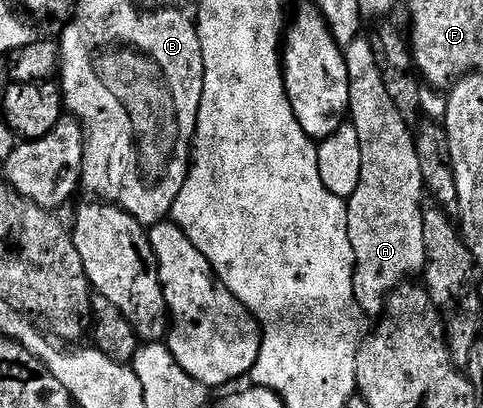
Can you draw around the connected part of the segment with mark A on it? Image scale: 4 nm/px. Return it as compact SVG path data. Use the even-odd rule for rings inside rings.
M370 40L355 41L346 46L345 56L349 71L349 110L350 124L355 126L361 139L361 183L357 183L357 191L347 201L347 234L355 256L355 278L353 291L361 311L368 318L375 319L383 312L391 292L404 284L414 273L422 274L427 267L427 247L425 245L425 223L423 215L425 204L425 186L421 175L421 159L417 159L417 147L413 129L401 117L393 100L385 91L381 71L378 70L374 47Z

